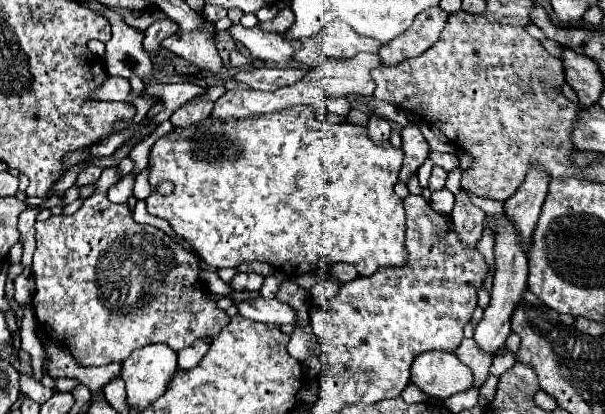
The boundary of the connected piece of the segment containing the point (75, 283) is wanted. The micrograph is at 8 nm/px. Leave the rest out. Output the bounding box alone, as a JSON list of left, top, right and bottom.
[33,166,229,366]

